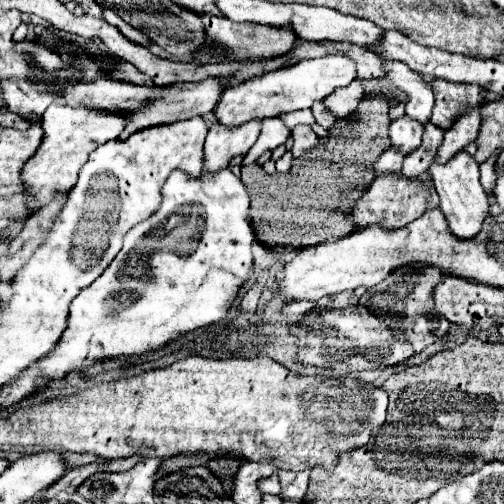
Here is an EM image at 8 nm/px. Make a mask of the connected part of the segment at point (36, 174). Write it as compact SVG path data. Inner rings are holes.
M50 104L42 116L42 130L42 144L20 170L20 180L26 188L24 206L30 214L50 204L56 194L68 194L74 188L78 180L78 170L88 160L90 152L120 136L120 132L124 130L124 116L116 116L116 112L88 112L88 108Z

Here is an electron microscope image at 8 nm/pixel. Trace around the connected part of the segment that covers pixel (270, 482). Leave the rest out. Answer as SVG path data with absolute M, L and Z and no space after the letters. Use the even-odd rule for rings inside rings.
M278 470L270 478L261 479L258 482L258 488L263 494L280 495L280 482L278 480Z

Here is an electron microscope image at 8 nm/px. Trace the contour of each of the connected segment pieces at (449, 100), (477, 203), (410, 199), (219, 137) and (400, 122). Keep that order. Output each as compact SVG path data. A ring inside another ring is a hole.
M436 78L430 86L436 96L432 124L442 130L448 130L460 116L478 108L486 98L486 90L476 84L454 84Z
M460 152L448 164L432 162L430 172L434 178L436 192L440 196L440 210L446 216L450 232L460 240L476 238L482 228L482 222L490 216L488 214L488 196L480 184L480 170L478 170L476 160L468 152Z
M380 176L356 200L356 204L350 212L350 220L354 222L356 230L364 230L374 224L380 224L388 230L404 228L408 222L422 216L422 212L426 210L426 198L428 198L428 186L422 182L404 178L404 176Z
M250 120L240 128L220 128L220 124L212 124L204 144L202 172L216 174L228 168L234 156L246 156L260 134L260 126L260 120Z
M404 116L390 124L390 142L400 154L408 156L414 150L418 150L420 142L422 142L422 132L424 130L420 128L420 124L416 124L414 120L408 120L408 116Z

